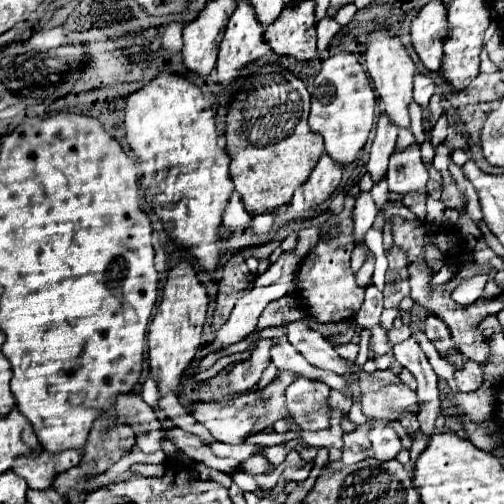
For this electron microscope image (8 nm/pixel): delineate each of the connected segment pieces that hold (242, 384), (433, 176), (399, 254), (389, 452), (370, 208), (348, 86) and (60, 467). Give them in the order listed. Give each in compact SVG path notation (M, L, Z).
M262 340L246 362L230 372L230 388L236 392L248 392L254 388L254 380L260 380L264 368L270 364L270 348L274 340Z
M430 164L430 166L426 166L426 168L428 168L428 174L430 174L430 178L428 178L428 192L430 192L430 196L434 196L434 198L438 200L442 192L442 188L440 187L440 184L442 184L440 172L438 172L432 164Z
M392 244L386 250L386 258L388 258L388 270L385 277L386 285L383 289L384 308L398 308L400 300L410 292L408 272L406 272L410 264L402 248L398 248L396 244Z
M372 420L372 430L368 434L368 440L372 446L370 446L366 458L374 458L378 462L394 460L398 456L398 452L402 450L400 436L396 434L394 428L390 428L382 420Z
M362 192L356 198L356 206L354 206L354 238L356 238L356 242L364 238L368 228L374 224L376 214L378 214L378 210L372 202L372 196L368 192Z
M336 54L322 62L320 74L312 80L312 110L308 118L308 126L312 132L318 132L324 138L326 154L338 164L352 164L360 150L364 148L368 134L374 126L374 108L376 96L370 86L370 80L356 60L354 54Z
M66 450L60 454L42 452L40 456L18 458L14 472L22 476L22 480L26 480L28 488L44 490L44 488L52 488L56 474L66 472L78 464L80 464L80 454L76 450Z

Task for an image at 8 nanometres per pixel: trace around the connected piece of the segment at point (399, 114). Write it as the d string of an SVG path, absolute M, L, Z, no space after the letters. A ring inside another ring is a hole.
M380 28L368 36L368 50L366 50L366 66L368 74L372 76L374 88L384 102L384 112L398 128L410 128L410 114L408 106L412 104L412 78L416 66L412 64L410 56L406 54L400 38L390 36L388 28Z

